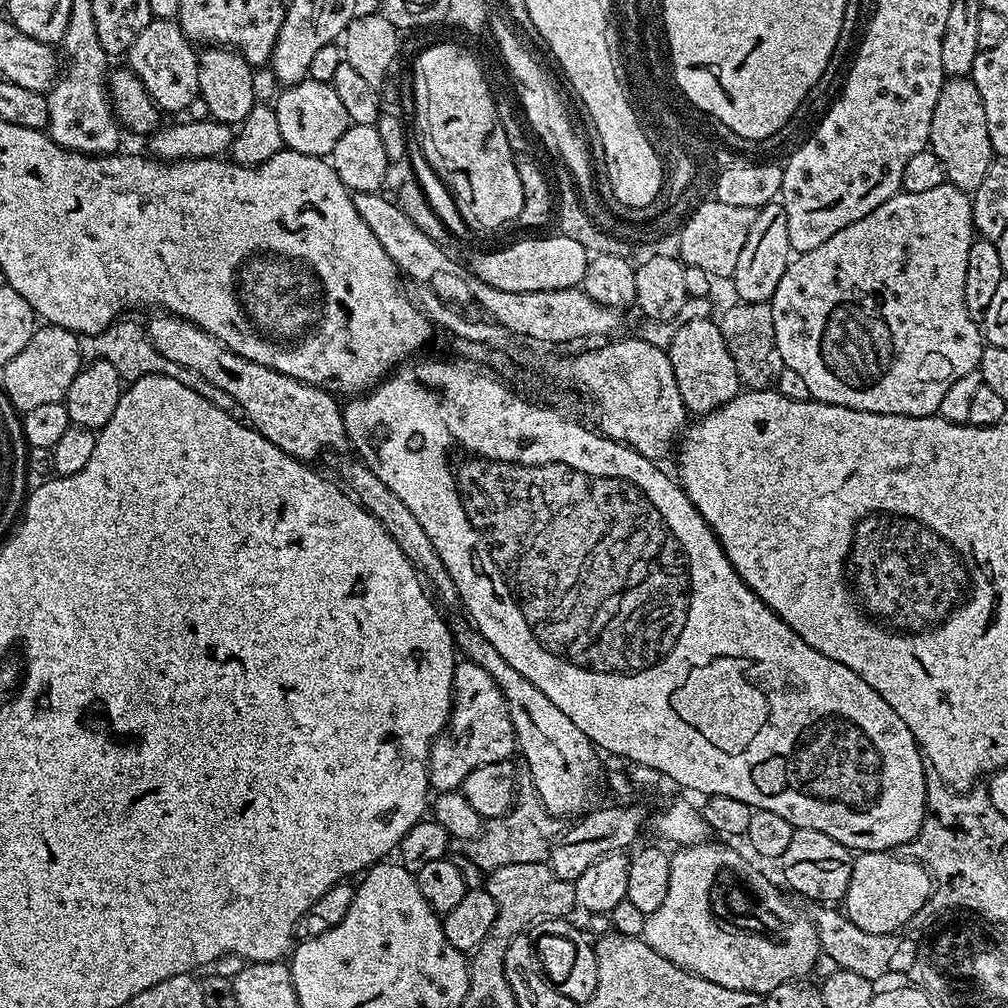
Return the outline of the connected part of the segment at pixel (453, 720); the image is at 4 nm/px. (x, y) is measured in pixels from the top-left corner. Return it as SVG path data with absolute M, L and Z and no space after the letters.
M461 659L452 675L452 712L448 715L448 723L443 732L432 741L432 749L428 751L428 778L431 787L436 790L459 789L465 774L476 765L485 763L493 754L499 753L496 751L499 750L500 743L512 735L512 719L508 717L504 695L494 678L490 678L490 674L486 674L486 670L482 670L482 666L473 660Z

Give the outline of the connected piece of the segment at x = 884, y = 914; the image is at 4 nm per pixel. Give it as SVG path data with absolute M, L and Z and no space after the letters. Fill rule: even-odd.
M895 851L863 852L852 861L848 889L844 891L846 915L871 932L895 933L916 911L923 909L930 894L929 869L915 859L896 856ZM848 907L848 908L847 908Z

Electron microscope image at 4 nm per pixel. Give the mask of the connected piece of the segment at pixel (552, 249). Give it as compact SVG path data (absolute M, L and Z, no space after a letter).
M565 234L558 236L528 236L525 240L516 240L505 248L496 248L493 252L476 252L472 256L470 270L473 275L484 280L495 288L525 292L542 288L570 288L579 285L584 279L584 271L588 265L589 249L582 241Z

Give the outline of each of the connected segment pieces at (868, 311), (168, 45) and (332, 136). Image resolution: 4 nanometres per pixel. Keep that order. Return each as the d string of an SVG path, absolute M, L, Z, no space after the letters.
M951 182L936 183L917 187L920 188L917 192L896 192L893 196L886 197L873 212L852 218L857 220L849 219L843 226L837 227L835 231L828 234L833 236L825 235L823 237L825 240L821 244L814 245L809 252L802 253L797 260L796 257L789 259L786 267L781 271L776 287L770 293L776 348L780 352L781 361L805 380L808 389L816 391L817 388L820 391L817 393L820 394L833 392L836 395L833 397L843 398L848 402L864 402L864 399L868 399L869 405L887 406L892 410L932 410L944 397L946 385L957 373L968 368L975 369L979 365L985 341L982 339L981 325L977 317L970 314L964 297L966 262L974 239L972 201L965 189L957 188Z
M153 18L148 21L147 26L143 28L134 38L131 48L127 49L127 63L130 65L136 76L143 81L144 85L162 104L163 102L174 112L180 112L192 99L197 99L200 91L200 79L198 78L198 70L200 69L200 61L198 59L197 49L194 47L193 41L180 28L179 23L172 18Z
M304 78L285 88L288 89L277 100L274 100L274 107L278 114L278 126L282 130L282 138L285 145L292 150L331 149L333 142L344 133L345 127L349 123L346 110L342 106L342 102L338 102L338 94L333 90L331 83Z

